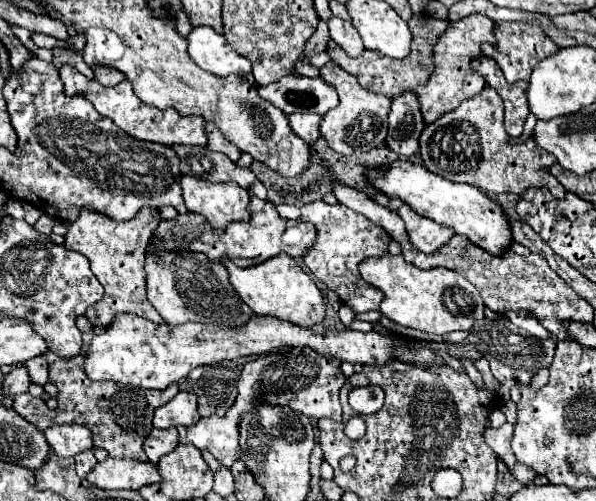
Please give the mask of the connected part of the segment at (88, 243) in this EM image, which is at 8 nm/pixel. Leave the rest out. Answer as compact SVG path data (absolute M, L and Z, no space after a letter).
M141 209L135 219L125 221L125 223L115 223L109 217L103 217L99 213L83 211L75 223L69 225L69 231L65 233L65 247L79 251L85 255L91 263L91 271L103 283L105 295L101 301L91 305L85 313L85 317L93 325L111 325L113 317L117 313L135 313L139 317L145 317L153 323L161 323L161 315L153 305L147 301L145 295L145 271L143 271L143 261L145 261L145 251L149 245L149 239L153 237L153 231L159 225L159 211L157 209Z

